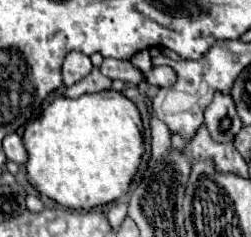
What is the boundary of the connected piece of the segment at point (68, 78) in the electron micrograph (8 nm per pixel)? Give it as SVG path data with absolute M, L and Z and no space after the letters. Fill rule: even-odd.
M71 51L63 63L63 85L71 87L71 85L79 83L85 75L91 73L91 69L93 69L93 65L87 55L83 55L79 51Z

